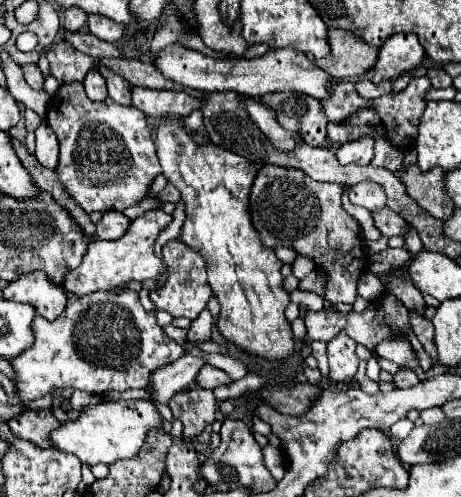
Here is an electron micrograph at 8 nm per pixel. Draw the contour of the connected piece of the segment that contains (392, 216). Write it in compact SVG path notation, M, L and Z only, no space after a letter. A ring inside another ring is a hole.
M387 206L383 210L371 212L371 216L373 216L373 222L381 230L383 236L403 236L405 220L399 214L395 214L393 210L389 210Z

